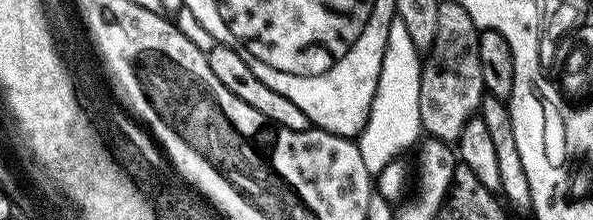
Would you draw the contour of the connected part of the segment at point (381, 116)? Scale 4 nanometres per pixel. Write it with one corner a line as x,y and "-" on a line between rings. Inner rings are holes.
396,16
388,29
387,48
379,72
379,84
371,108
365,115
365,126
356,139
363,164
370,174
377,175
387,164
398,161
408,146
414,147
422,135
419,120
419,80
421,79
421,52
415,48
403,20

